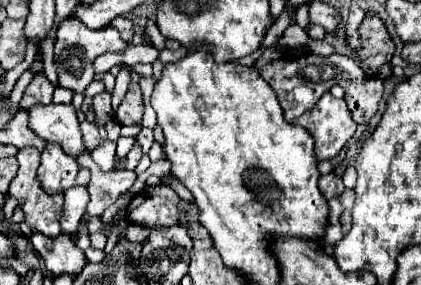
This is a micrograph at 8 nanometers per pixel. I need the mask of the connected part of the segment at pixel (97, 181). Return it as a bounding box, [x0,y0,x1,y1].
[77,154,135,223]

